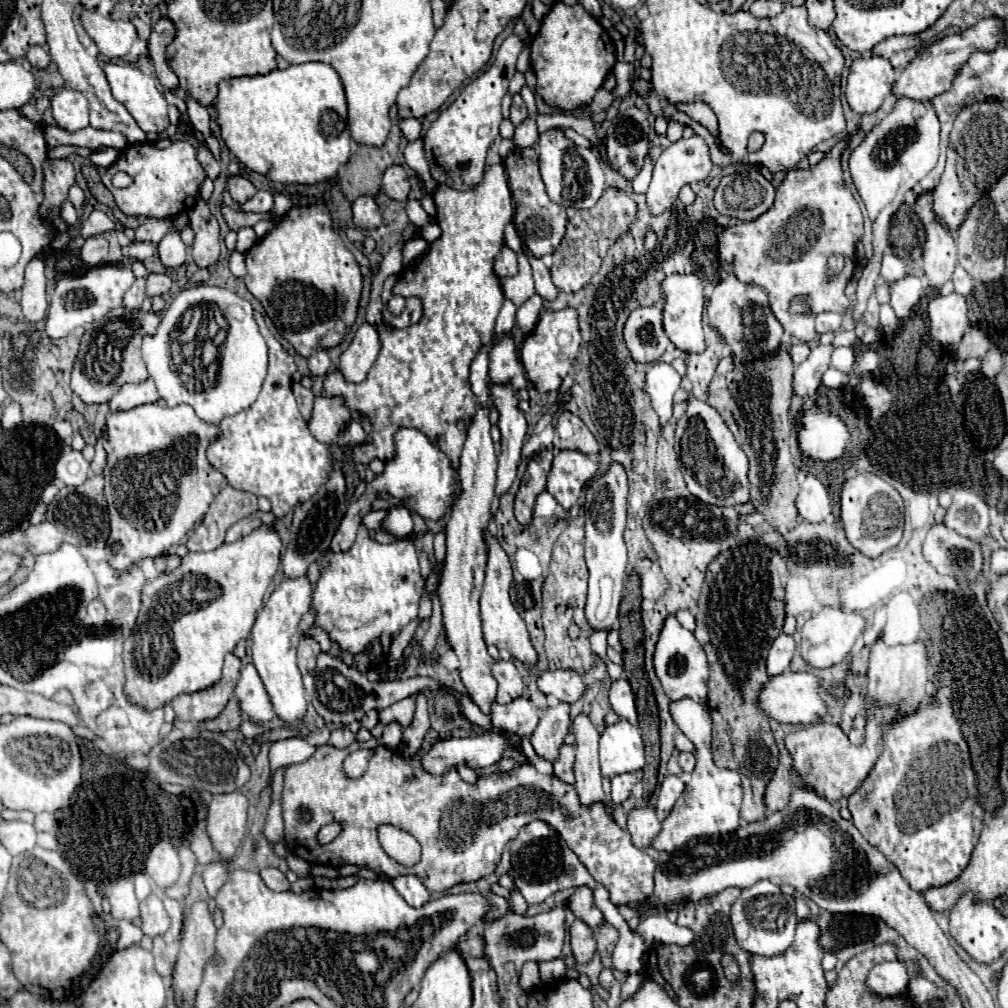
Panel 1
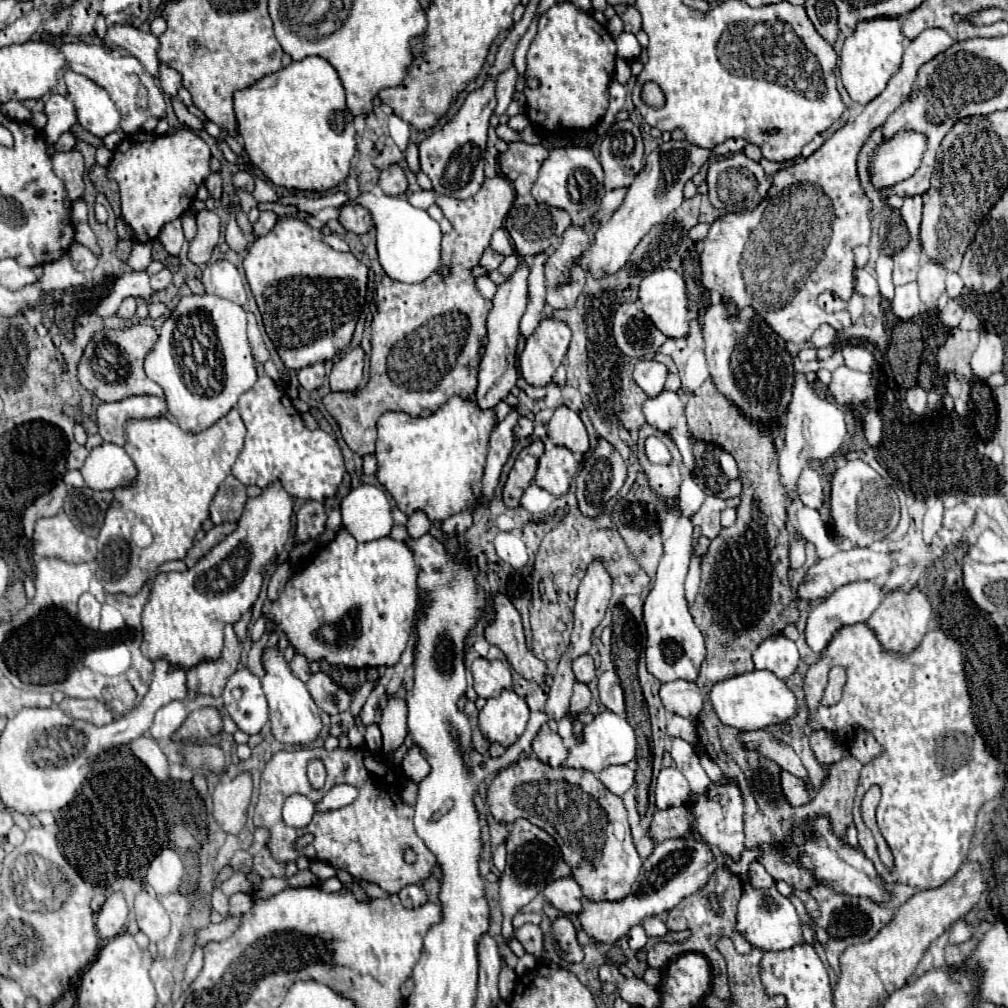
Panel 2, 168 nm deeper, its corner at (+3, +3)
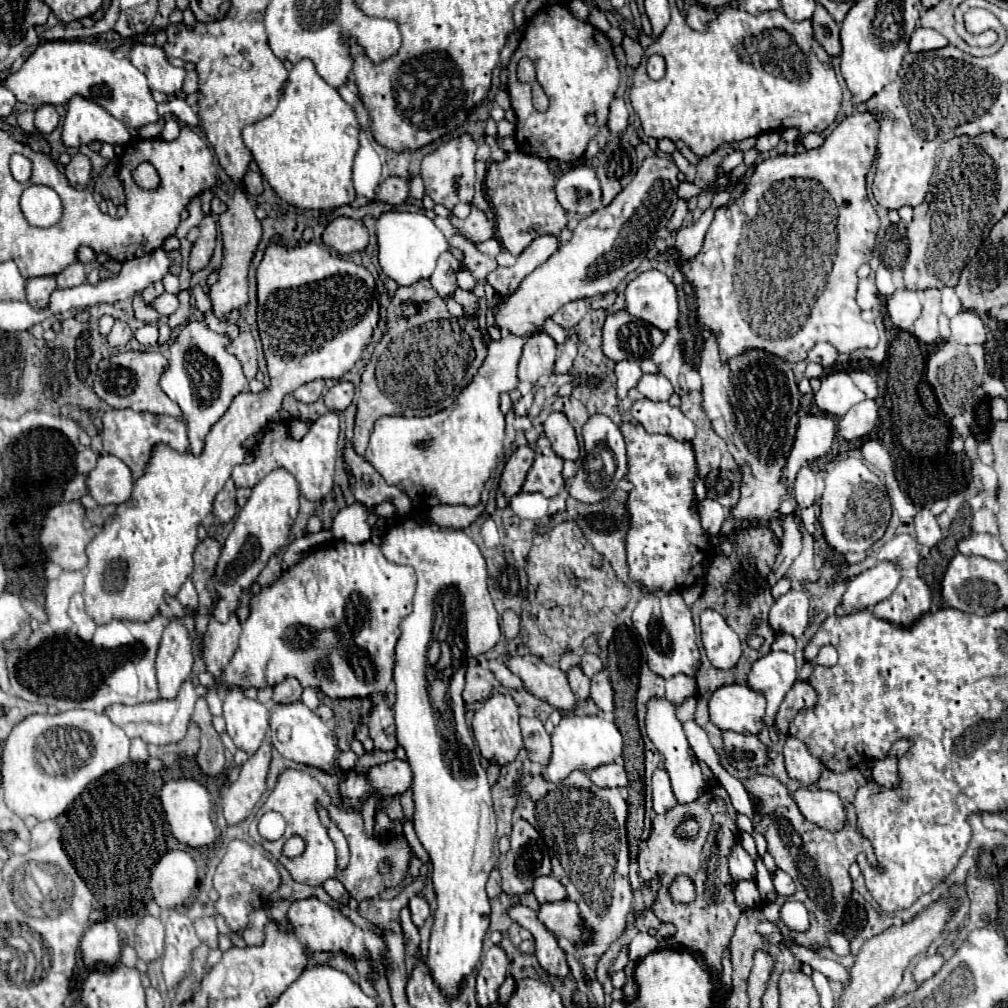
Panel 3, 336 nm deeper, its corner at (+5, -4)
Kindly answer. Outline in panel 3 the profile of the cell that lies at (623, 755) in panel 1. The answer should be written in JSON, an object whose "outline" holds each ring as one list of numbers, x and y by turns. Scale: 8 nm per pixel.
{"outline":[[563,714,561,722,553,728,551,742,553,742,551,760,541,770,541,776,545,780,549,780,549,782,563,780,573,770,591,772,593,768,597,768,601,764,611,764,611,762,619,760,619,756,623,752,623,738,621,738,621,732,617,730,615,722,607,722,607,720,599,718,599,716,571,716,571,714]]}

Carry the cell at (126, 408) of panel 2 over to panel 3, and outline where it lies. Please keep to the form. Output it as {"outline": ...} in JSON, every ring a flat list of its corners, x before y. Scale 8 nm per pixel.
{"outline":[[129,408,109,410,103,414,101,436,103,436,103,452,123,460,129,466,133,480,139,480,145,474,145,468,149,466,149,460,151,460,151,452,157,444,167,444,181,454,189,452,189,438,187,438,187,428,183,420,177,420,171,416,157,416,151,412,135,412]]}

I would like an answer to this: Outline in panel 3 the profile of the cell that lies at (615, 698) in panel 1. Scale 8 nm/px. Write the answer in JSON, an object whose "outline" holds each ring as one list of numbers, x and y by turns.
{"outline":[[601,670,597,676,591,678,591,694,589,698,597,704,603,712,613,712,613,688,609,684,609,672]]}

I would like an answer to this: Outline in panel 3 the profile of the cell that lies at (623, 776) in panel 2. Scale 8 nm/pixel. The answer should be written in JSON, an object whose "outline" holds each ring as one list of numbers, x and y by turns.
{"outline":[[621,762,603,764,603,766,595,768,593,772,589,772,589,778,593,780,593,784,597,784,601,788,621,788,621,786,629,784]]}

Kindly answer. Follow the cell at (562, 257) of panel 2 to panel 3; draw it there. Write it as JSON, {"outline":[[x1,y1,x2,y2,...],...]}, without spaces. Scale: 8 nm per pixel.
{"outline":[[577,300,577,302,569,302,565,304,555,316,553,316,553,322,559,324,561,328,569,330,573,326,577,326,581,322,581,318,585,316,587,308,585,308,585,302,583,300]]}

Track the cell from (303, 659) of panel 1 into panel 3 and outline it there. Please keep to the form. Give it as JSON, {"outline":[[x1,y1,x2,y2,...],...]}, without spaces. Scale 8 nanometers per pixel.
{"outline":[[289,678,283,684,277,684,273,688,271,702,273,704,291,704,291,702,301,700,301,692,303,692,303,688,301,688,299,680,297,678]]}

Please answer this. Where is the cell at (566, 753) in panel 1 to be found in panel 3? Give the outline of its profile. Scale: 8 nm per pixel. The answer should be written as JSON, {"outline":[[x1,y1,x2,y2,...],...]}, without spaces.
{"outline":[[521,716,519,724,521,724,525,748,529,752,529,760,539,766,545,766,551,756,551,738,549,738,547,730,543,728,543,722,537,718]]}

